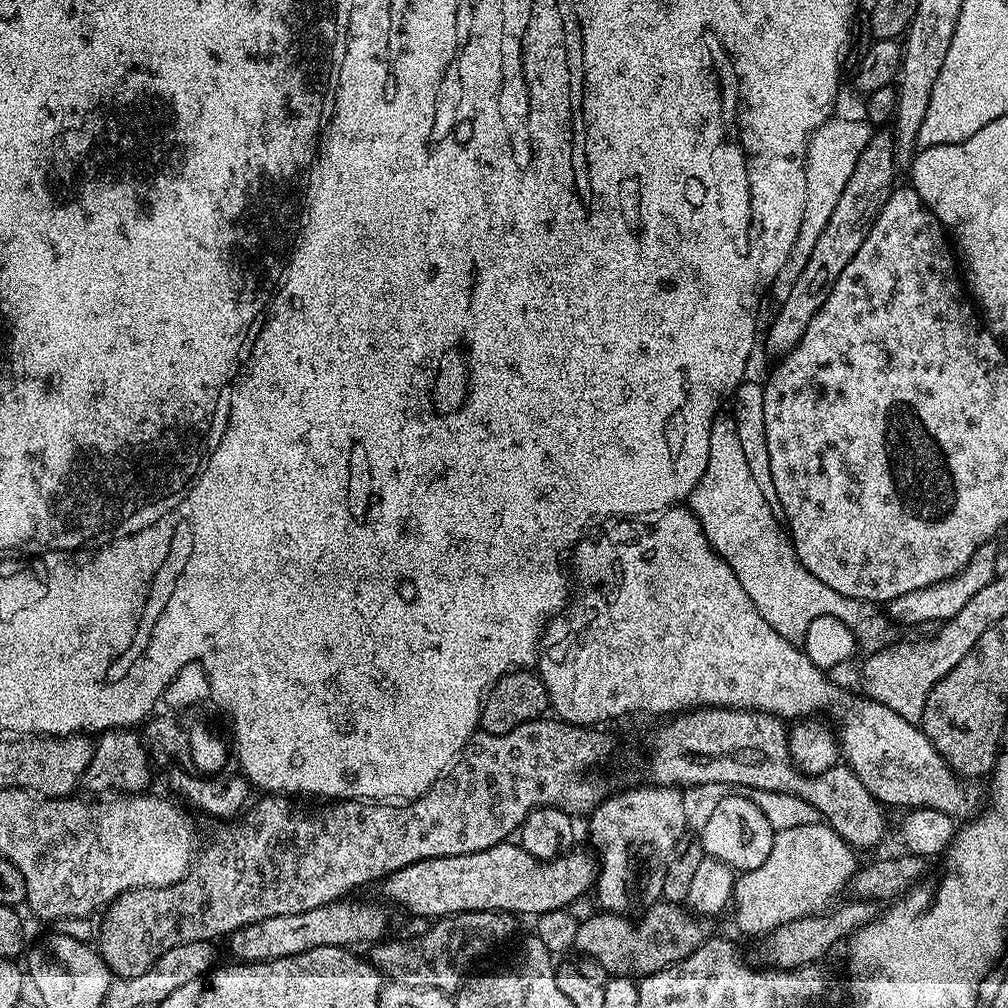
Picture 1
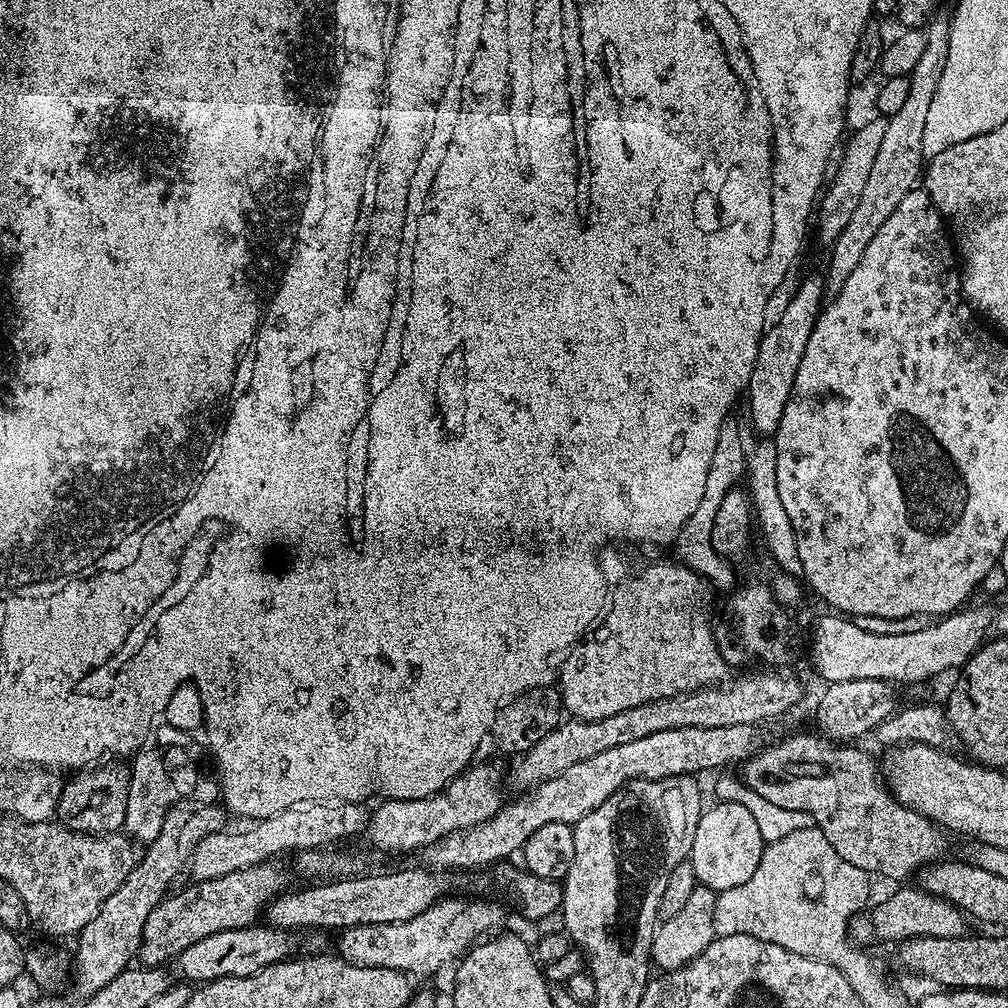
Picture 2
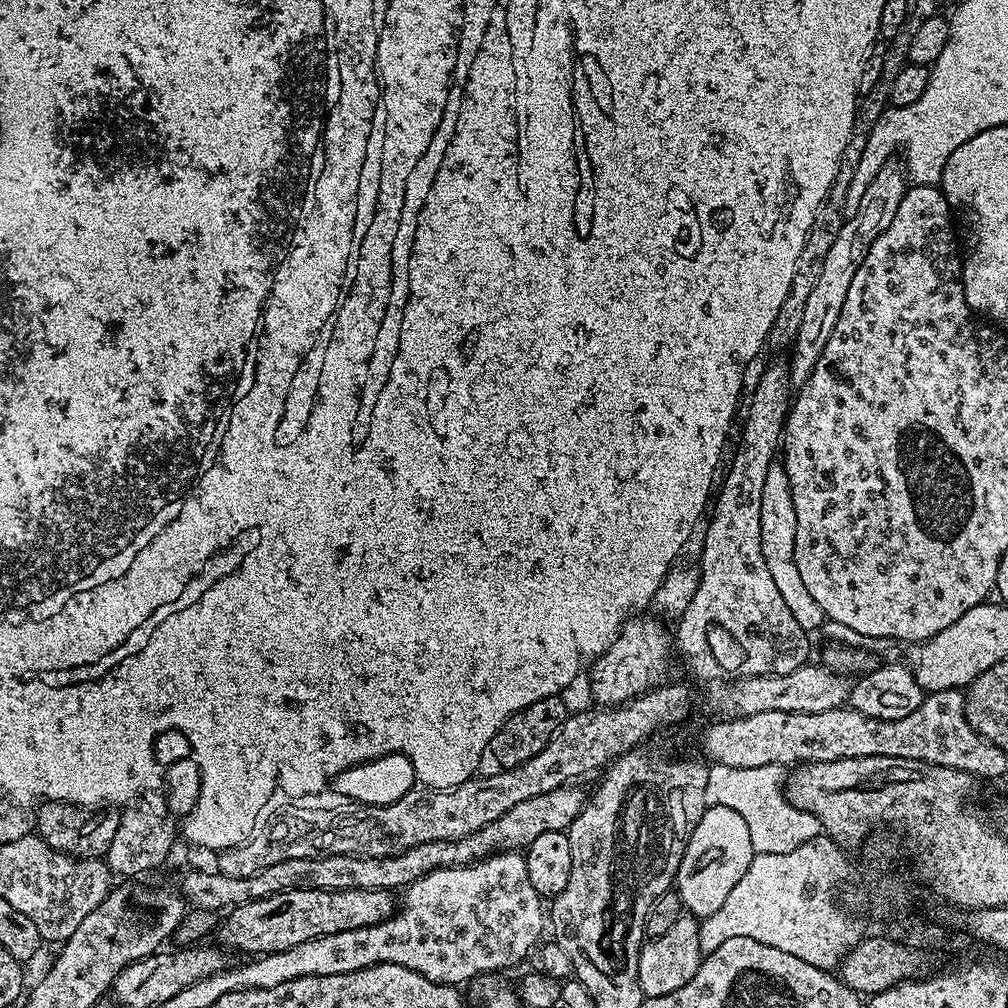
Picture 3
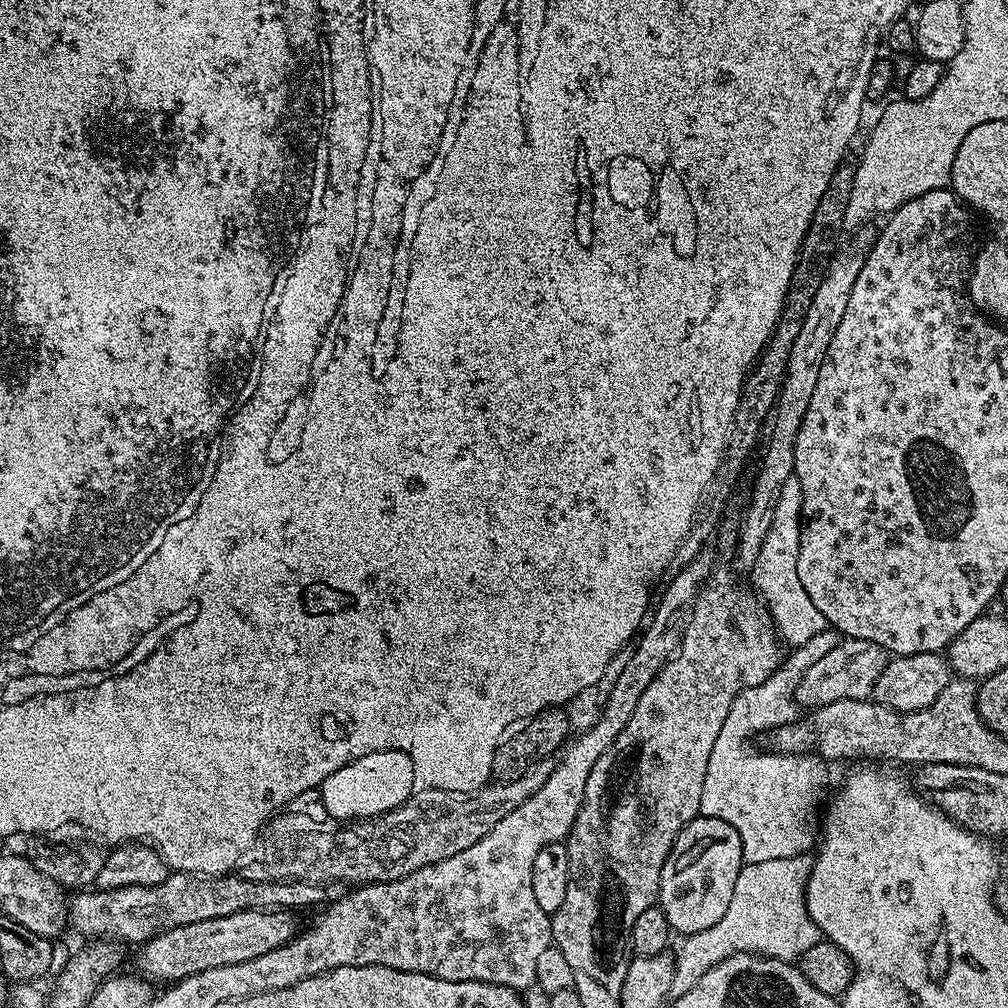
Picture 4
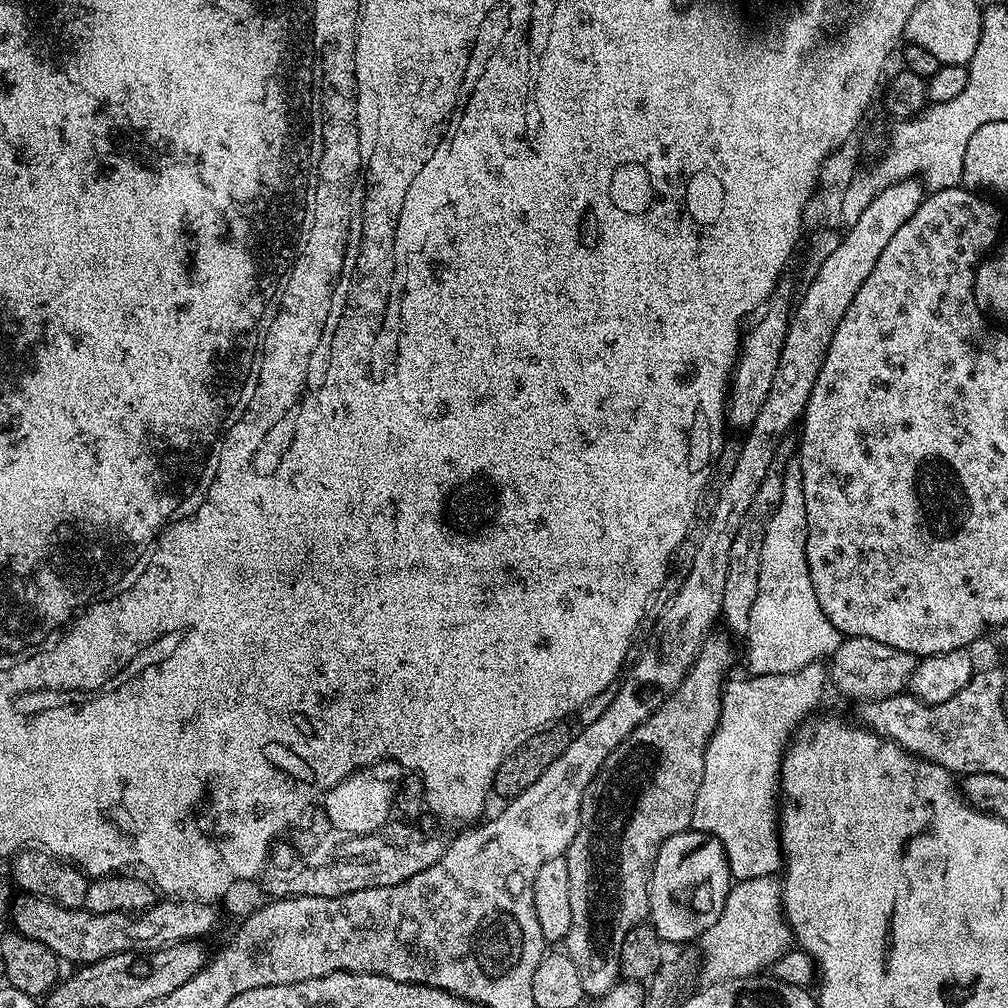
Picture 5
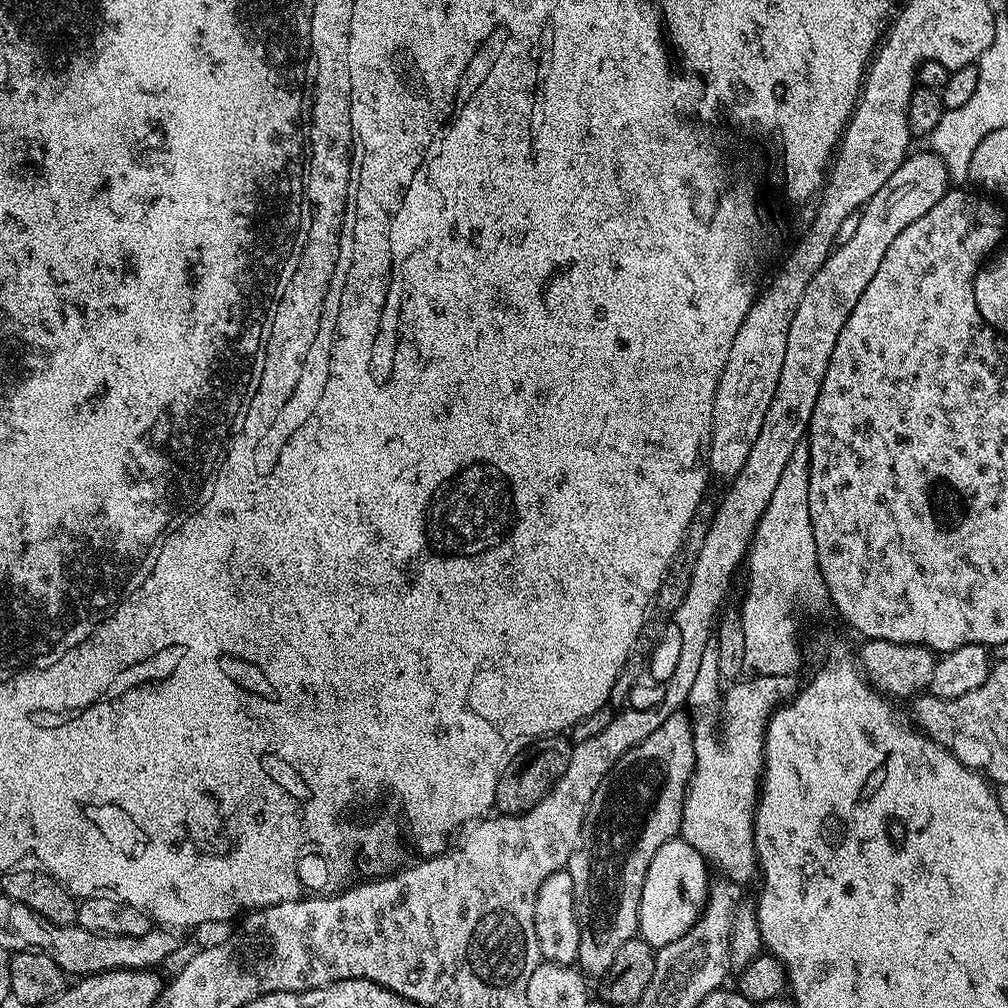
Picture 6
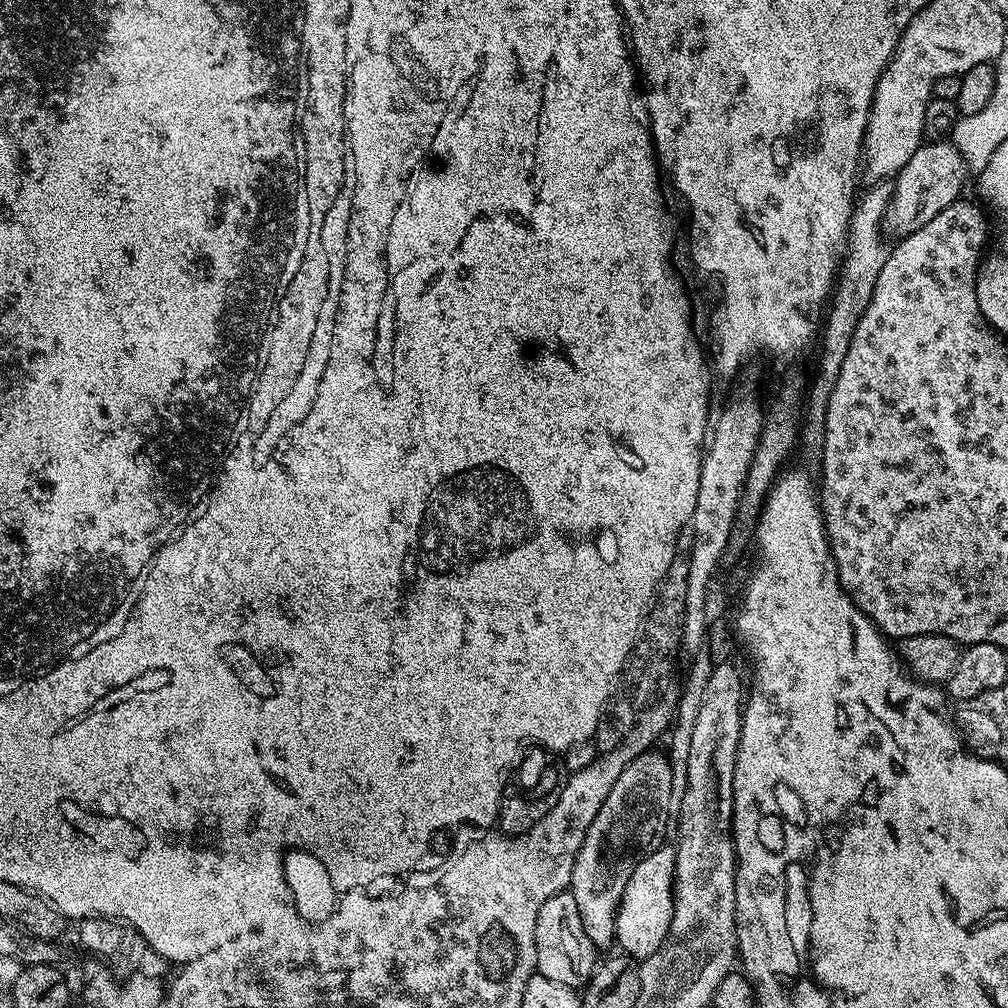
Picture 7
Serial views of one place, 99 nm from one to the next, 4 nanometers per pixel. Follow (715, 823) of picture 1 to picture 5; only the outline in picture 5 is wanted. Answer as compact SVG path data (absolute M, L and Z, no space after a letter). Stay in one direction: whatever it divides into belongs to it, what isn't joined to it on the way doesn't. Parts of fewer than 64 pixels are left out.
M695 830L674 834L669 840L665 840L658 850L658 858L652 867L652 875L648 878L648 916L652 928L668 946L684 944L687 940L699 941L703 932L718 922L729 888L733 883L724 847L713 836Z

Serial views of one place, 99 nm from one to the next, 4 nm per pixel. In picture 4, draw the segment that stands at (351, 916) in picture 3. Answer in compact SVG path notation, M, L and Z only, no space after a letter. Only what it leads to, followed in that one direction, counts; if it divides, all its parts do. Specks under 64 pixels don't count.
M242 910L238 914L226 914L226 918L210 918L206 922L190 922L174 926L144 941L136 956L135 971L149 982L185 980L202 970L214 970L218 966L234 966L238 962L250 962L250 958L262 958L283 944L289 944L297 935L296 920L291 911L263 912Z

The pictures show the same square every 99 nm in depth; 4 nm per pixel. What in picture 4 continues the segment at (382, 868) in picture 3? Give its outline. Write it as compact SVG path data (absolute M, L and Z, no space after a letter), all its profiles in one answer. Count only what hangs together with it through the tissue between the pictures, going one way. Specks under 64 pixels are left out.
M172 872L160 885L132 885L120 889L88 891L92 890L80 890L76 897L71 897L68 906L71 931L81 932L88 936L84 938L93 941L110 940L140 946L174 926L206 922L210 918L226 918L226 914L238 914L242 910L279 912L308 908L311 904L335 904L346 894L346 885L340 880L322 884L311 884L309 880L254 882L242 879L239 874L205 878L189 876L187 872Z

